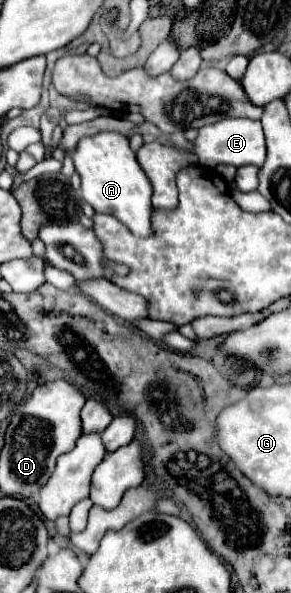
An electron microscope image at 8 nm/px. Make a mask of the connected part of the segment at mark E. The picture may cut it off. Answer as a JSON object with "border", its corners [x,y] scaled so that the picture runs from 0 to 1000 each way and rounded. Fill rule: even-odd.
{"border":[[[777,199],[715,212],[694,212],[680,219],[680,229],[667,236],[667,260],[680,260],[680,270],[708,283],[735,283],[749,277],[790,277],[790,280],[838,280],[873,277],[900,280],[914,250],[907,250],[907,223],[900,209],[887,202],[845,202],[845,199]]]}

